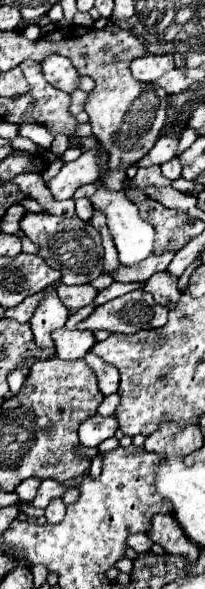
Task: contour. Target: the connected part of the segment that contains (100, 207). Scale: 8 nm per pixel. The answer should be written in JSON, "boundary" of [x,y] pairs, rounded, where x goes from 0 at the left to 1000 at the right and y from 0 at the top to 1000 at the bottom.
{"boundary":[[[498,302],[459,306],[459,312],[468,312],[468,326],[439,333],[439,343],[478,360],[498,360],[517,367],[517,380],[527,380],[527,390],[537,390],[537,397],[556,404],[585,445],[634,452],[634,448],[673,448],[702,438],[722,438],[751,428],[751,387],[683,370],[673,353],[634,343],[634,336],[595,323],[576,323],[576,326],[527,323],[507,316]]]}

